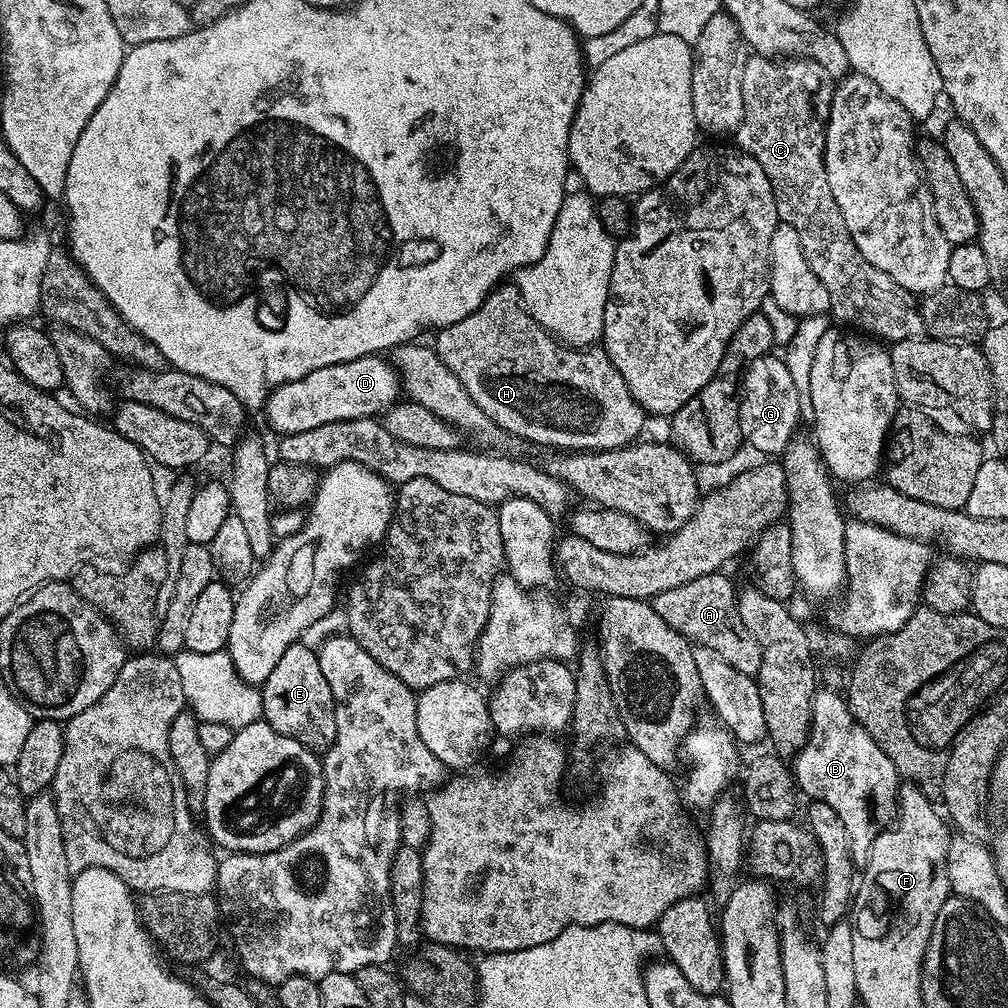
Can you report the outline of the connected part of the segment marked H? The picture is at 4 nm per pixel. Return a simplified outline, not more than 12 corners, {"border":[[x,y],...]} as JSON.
{"border":[[515,283],[436,353],[514,438],[633,443],[644,409],[603,347],[561,343]]}

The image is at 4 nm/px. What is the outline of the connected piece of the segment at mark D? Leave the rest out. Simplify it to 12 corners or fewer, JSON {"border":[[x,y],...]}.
{"border":[[363,356],[275,388],[277,435],[377,417],[397,402],[387,359]]}

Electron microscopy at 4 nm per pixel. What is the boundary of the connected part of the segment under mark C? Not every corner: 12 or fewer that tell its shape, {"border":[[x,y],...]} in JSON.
{"border":[[749,55],[734,133],[841,325],[926,332],[830,194],[813,60]]}

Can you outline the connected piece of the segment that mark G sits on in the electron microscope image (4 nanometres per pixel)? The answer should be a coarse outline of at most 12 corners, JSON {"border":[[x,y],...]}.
{"border":[[779,355],[742,377],[740,429],[756,452],[783,453],[801,425]]}

